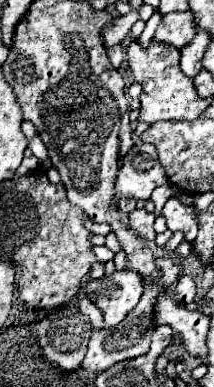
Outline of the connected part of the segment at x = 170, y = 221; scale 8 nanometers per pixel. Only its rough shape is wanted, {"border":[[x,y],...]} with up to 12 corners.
{"border":[[176,197],[166,201],[162,215],[170,231],[194,241],[198,231],[193,206]]}

